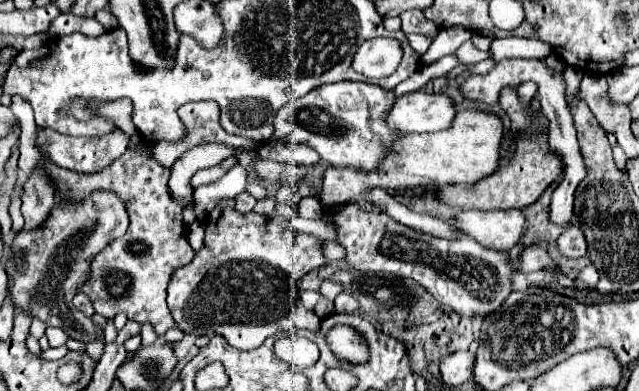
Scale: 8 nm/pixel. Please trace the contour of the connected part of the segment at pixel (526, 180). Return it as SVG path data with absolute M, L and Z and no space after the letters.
M530 132L530 134L522 134L522 140L518 142L516 152L506 166L500 166L494 174L482 178L476 184L454 184L444 190L438 190L438 198L444 204L450 204L460 210L524 208L534 204L542 196L542 192L562 174L562 170L564 170L564 162L558 156L558 152L554 152L538 132Z

